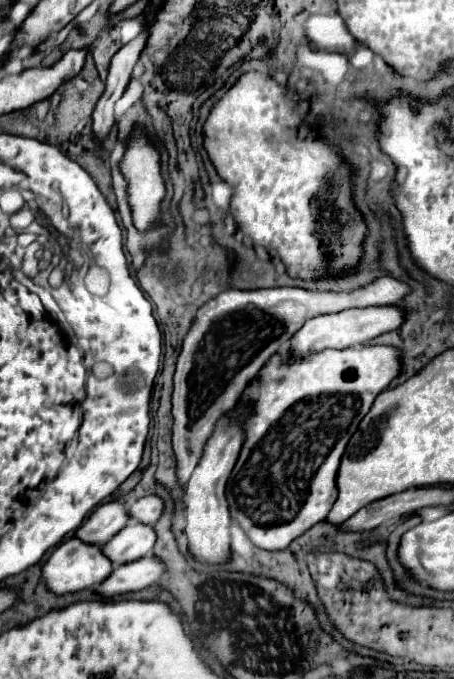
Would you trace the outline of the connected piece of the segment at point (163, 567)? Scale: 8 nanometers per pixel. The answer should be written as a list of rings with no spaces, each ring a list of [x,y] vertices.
[[[147,554],[139,560],[117,566],[113,570],[113,576],[109,576],[109,580],[97,586],[97,592],[103,598],[115,598],[127,592],[147,588],[159,582],[165,574],[167,574],[167,564],[155,554]]]

